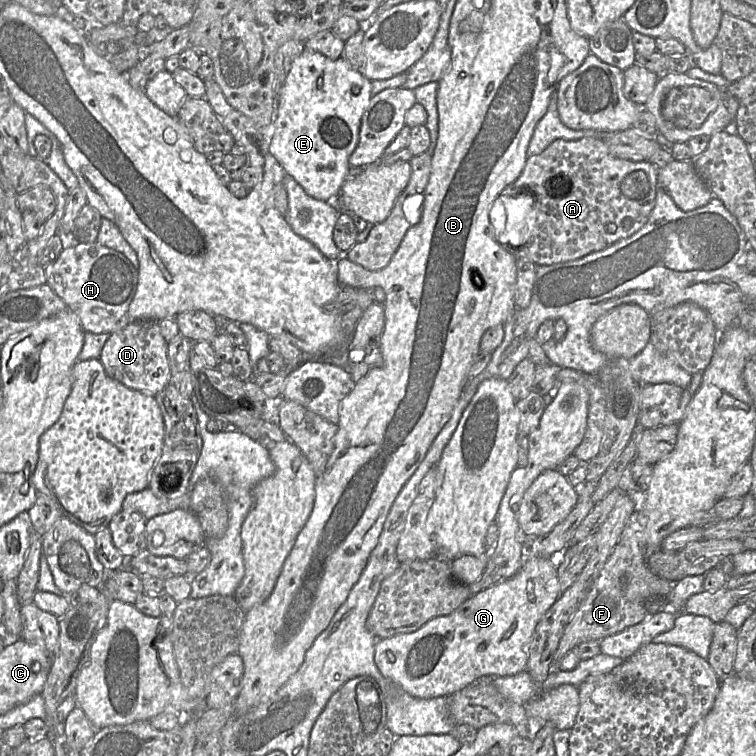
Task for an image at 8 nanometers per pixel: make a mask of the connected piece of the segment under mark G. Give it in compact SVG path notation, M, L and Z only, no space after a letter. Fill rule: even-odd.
M531 546L531 550L527 549L527 557L521 569L512 578L472 595L449 615L433 618L415 632L377 640L375 664L385 678L421 699L446 697L481 679L518 674L527 670L528 645L538 623L559 596L556 560L534 554L534 546Z

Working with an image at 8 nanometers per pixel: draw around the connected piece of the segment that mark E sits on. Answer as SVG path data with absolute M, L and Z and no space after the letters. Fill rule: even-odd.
M304 44L302 53L293 60L279 93L269 151L285 173L311 197L326 202L339 197L341 186L351 172L349 157L358 144L361 118L371 97L371 80L343 57L331 59L305 48Z

